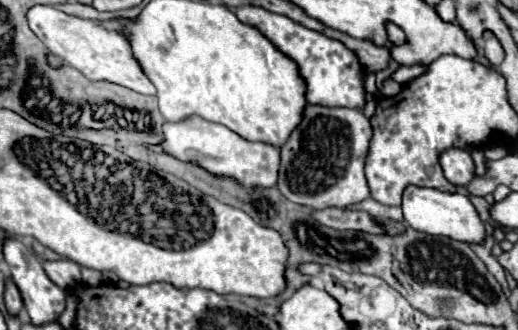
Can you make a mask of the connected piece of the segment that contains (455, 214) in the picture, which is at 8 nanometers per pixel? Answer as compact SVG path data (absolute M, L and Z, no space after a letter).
M410 185L402 193L402 213L404 213L404 221L422 233L446 235L450 239L464 241L464 243L482 243L486 237L484 223L480 221L474 205L470 203L468 197L460 193L448 193L432 187Z

